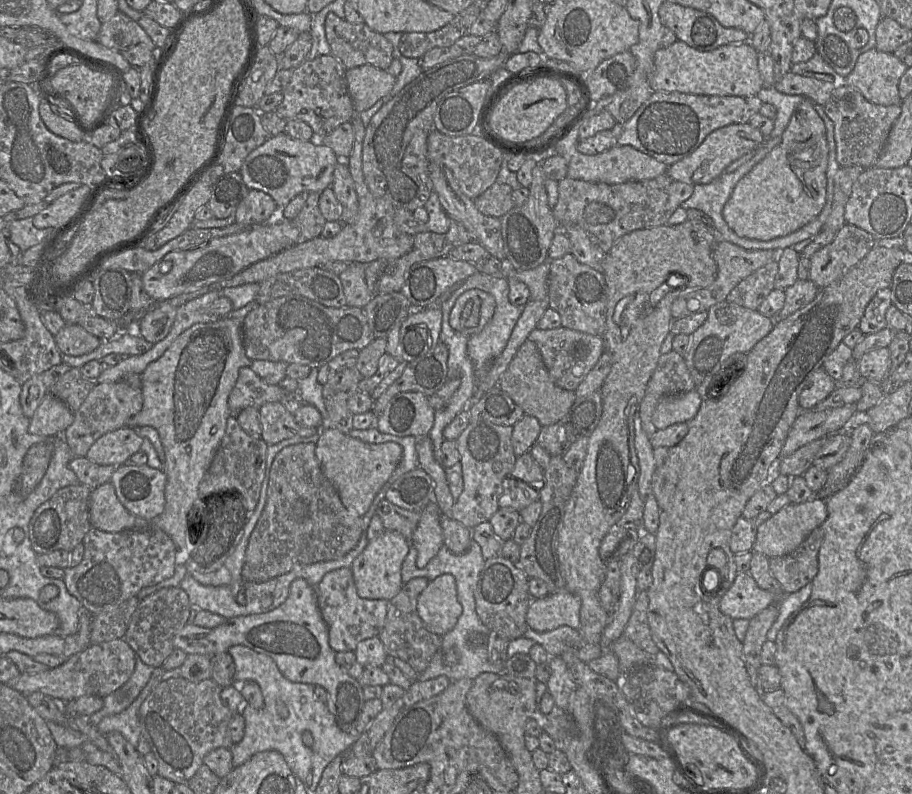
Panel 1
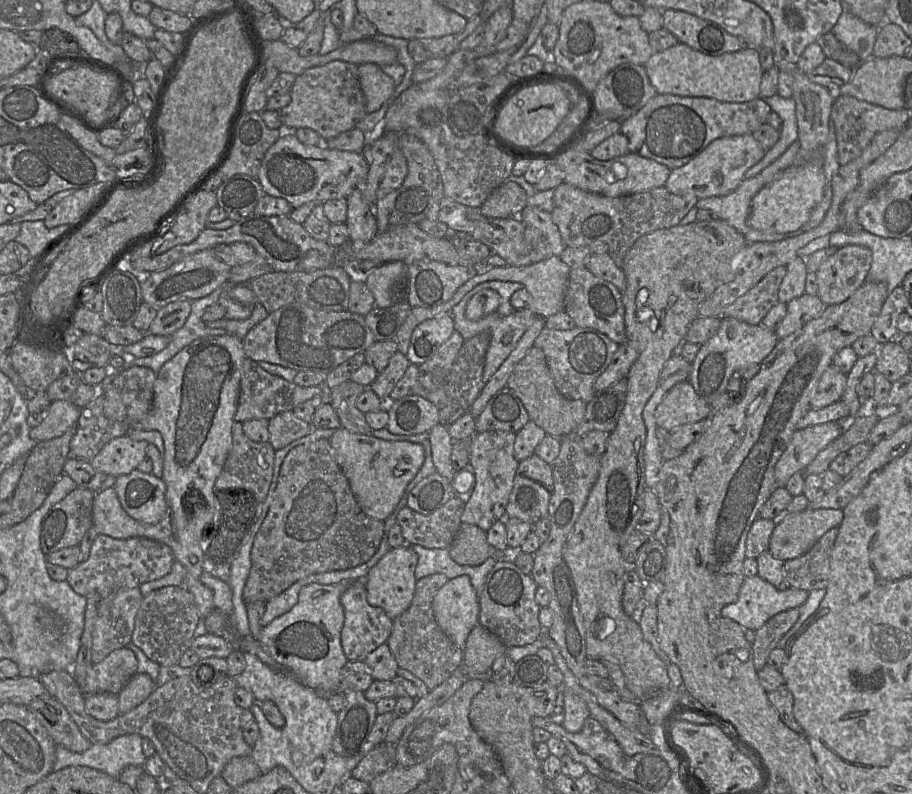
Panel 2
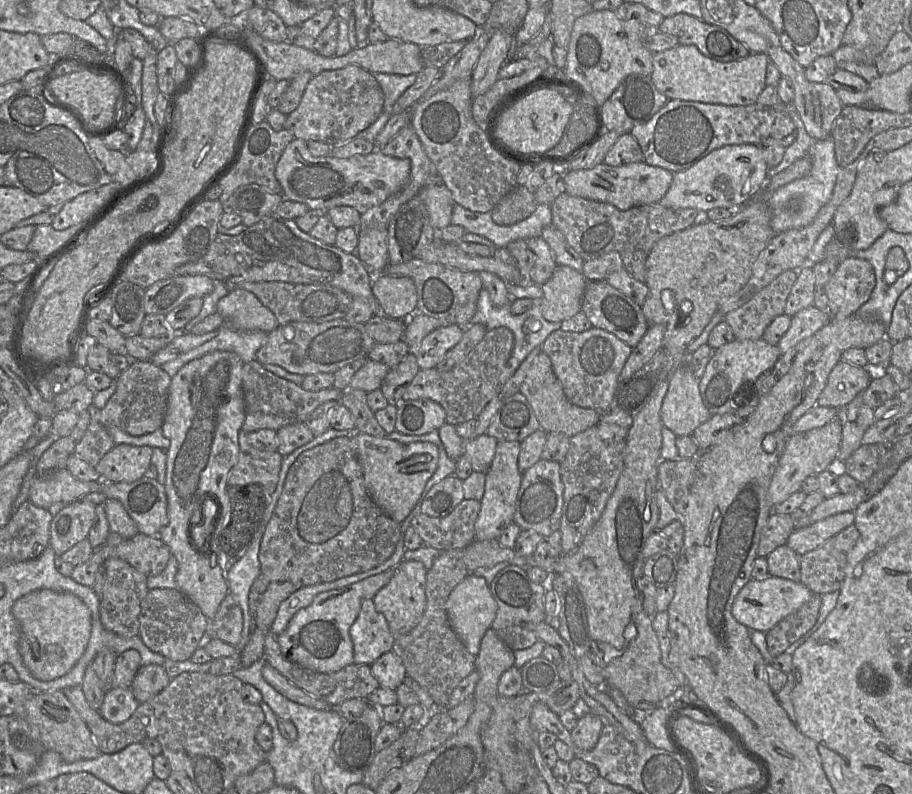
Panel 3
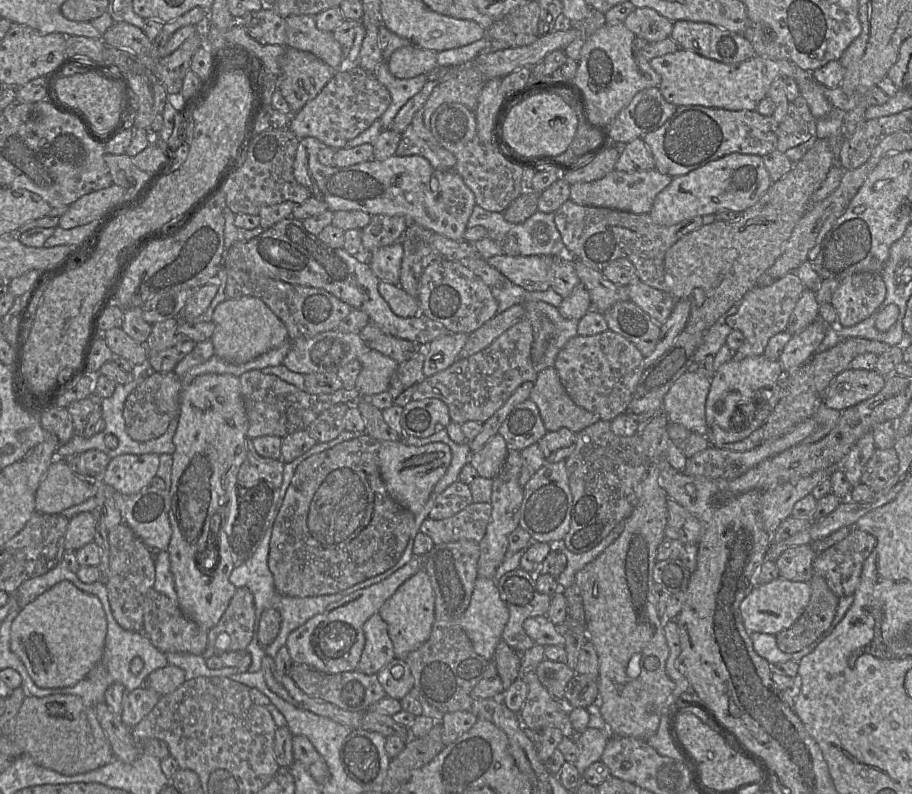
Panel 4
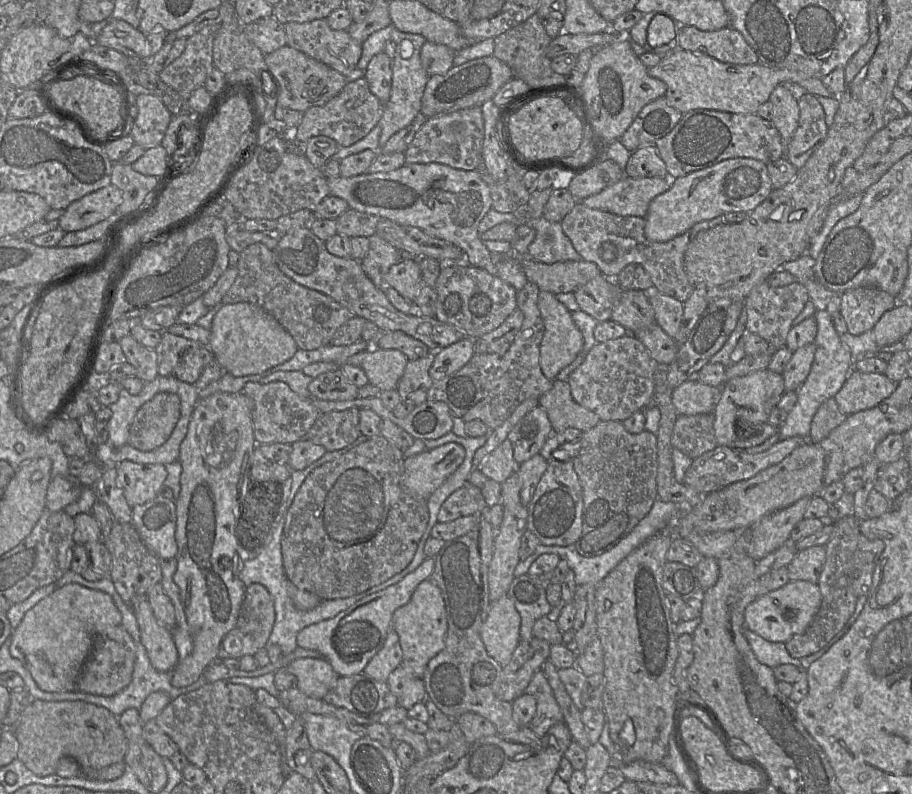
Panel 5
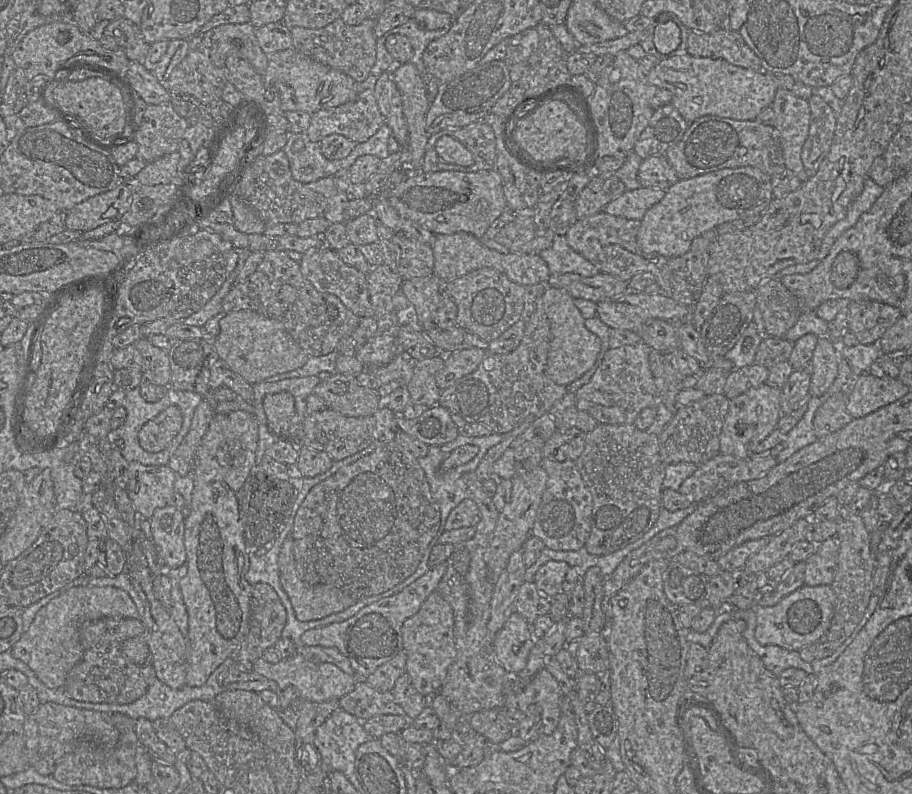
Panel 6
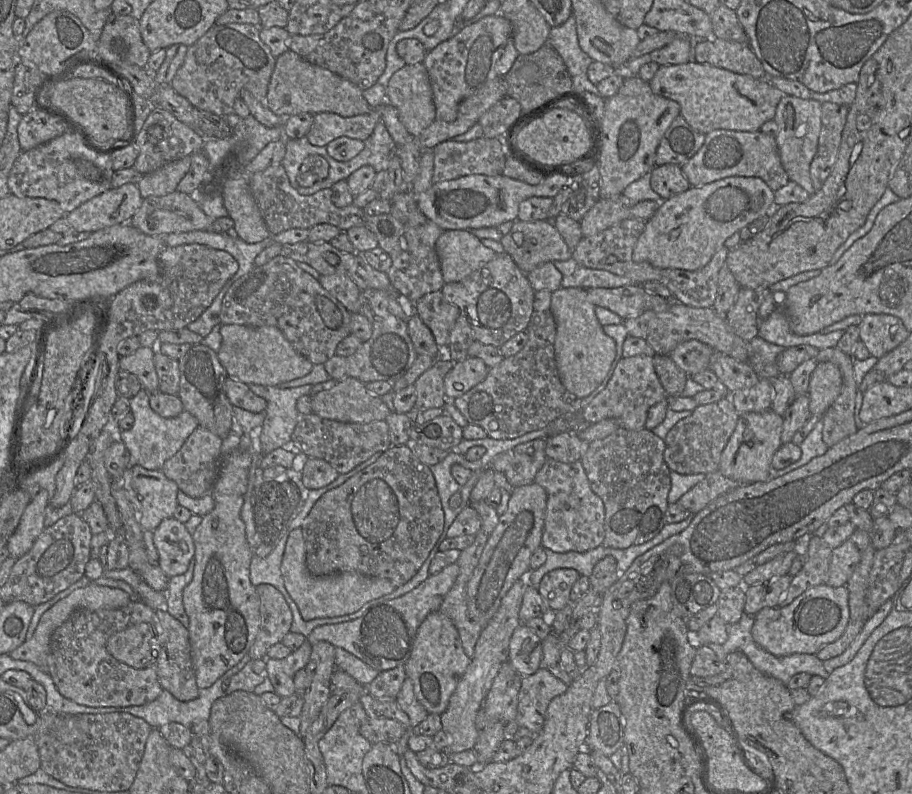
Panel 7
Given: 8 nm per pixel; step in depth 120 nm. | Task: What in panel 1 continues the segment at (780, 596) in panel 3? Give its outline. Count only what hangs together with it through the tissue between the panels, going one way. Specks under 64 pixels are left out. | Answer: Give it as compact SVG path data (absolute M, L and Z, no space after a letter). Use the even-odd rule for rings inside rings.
M738 572L719 601L719 610L731 619L751 620L759 612L776 604L779 597L761 589L748 572Z

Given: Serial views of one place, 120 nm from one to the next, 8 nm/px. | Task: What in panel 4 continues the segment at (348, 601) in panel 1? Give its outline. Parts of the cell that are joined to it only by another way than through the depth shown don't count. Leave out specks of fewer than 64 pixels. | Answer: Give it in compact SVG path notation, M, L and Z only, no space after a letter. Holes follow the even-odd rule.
M378 612L364 623L363 631L365 645L357 665L357 671L367 675L377 674L395 658L388 626Z

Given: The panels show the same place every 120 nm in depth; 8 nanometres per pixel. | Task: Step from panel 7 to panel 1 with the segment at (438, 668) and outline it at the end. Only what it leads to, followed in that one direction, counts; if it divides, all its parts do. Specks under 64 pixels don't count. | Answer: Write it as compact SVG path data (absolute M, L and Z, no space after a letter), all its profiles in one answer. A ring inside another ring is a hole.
M386 530L381 536L370 540L351 565L357 594L365 599L390 601L402 589L401 569L410 550L410 542L397 532Z

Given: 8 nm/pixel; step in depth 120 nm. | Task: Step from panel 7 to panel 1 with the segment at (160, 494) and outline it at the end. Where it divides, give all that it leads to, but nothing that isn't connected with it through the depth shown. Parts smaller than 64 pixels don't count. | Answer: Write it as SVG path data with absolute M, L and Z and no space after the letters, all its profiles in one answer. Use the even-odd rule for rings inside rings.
M124 426L98 438L86 457L99 465L123 465L141 449L143 438L134 428Z

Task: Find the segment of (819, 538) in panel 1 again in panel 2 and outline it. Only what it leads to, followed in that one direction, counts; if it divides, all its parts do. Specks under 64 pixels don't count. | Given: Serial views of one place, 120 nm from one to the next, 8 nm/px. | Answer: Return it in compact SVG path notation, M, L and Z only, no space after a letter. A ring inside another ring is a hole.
M838 527L828 530L803 555L784 561L783 575L789 587L805 590L825 589L830 577L830 553L838 534Z

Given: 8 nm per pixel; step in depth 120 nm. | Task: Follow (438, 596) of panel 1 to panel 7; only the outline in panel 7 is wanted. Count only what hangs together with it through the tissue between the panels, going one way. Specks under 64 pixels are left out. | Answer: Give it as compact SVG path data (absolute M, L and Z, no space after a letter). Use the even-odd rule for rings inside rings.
M521 623L513 632L509 644L508 663L523 677L541 668L542 640Z

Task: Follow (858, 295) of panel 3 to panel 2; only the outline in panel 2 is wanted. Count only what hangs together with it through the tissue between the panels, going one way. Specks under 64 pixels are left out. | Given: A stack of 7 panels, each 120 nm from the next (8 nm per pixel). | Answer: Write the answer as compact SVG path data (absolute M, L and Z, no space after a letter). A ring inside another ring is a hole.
M865 246L838 248L815 273L818 297L826 306L844 302L867 281L871 263L872 252Z

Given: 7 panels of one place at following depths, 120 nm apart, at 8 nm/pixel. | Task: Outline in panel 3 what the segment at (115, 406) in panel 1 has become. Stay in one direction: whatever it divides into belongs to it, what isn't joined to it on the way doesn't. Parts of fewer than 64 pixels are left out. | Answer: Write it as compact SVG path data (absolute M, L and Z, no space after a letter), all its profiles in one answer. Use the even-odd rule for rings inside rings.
M91 405L87 410L90 412L91 421L83 438L76 445L74 455L95 467L115 444L107 428L98 421L98 411L100 410L94 405Z

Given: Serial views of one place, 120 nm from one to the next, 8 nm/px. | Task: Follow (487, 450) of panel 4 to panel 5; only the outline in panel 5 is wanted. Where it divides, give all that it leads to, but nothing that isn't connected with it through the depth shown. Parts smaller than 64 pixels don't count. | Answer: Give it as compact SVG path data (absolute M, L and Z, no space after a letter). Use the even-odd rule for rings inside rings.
M506 439L492 451L478 466L488 479L503 483L509 476L517 471L517 464L513 456L511 442Z

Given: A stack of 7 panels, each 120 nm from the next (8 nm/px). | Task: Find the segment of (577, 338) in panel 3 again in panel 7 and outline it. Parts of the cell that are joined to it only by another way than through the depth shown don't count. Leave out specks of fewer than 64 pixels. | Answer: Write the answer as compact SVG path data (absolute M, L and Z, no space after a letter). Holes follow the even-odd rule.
M646 355L623 357L617 363L606 387L583 408L582 419L590 424L611 419L620 427L639 430L645 427L650 407L665 397L665 390L656 374L652 357Z

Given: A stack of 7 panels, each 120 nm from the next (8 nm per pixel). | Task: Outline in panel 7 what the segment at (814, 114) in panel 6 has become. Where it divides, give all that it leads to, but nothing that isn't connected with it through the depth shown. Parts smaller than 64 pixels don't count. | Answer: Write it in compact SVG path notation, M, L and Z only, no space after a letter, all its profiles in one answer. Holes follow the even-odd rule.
M821 103L821 131L817 152L810 164L810 177L815 191L821 189L837 160L848 105Z

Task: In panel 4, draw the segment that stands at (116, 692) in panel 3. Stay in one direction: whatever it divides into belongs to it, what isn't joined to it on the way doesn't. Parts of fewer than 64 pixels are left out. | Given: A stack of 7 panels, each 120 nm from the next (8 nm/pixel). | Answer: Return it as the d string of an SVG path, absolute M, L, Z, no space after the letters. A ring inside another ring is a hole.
M146 686L127 692L122 703L121 721L133 728L151 712L160 698L161 695Z

